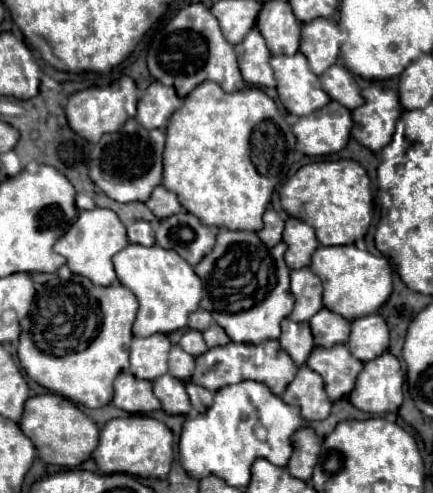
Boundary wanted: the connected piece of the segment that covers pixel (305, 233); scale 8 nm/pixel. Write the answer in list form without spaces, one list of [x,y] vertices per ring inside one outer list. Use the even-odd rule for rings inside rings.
[[[290,217],[286,221],[286,229],[284,229],[284,243],[288,245],[288,251],[284,255],[286,265],[290,269],[302,269],[310,265],[312,253],[318,247],[318,239],[314,235],[314,229],[310,225],[306,225],[300,219]]]

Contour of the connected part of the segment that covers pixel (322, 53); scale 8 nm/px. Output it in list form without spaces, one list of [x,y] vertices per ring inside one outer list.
[[[314,19],[302,25],[300,51],[306,55],[312,71],[322,75],[330,65],[336,63],[340,53],[342,33],[330,19]]]

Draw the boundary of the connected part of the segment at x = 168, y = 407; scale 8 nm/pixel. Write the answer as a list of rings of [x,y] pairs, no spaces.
[[[168,373],[154,381],[154,395],[160,399],[162,409],[170,415],[186,415],[192,409],[184,383]]]

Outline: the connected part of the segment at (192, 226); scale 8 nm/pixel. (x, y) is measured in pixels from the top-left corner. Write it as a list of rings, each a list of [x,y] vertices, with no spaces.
[[[180,211],[162,219],[156,229],[156,243],[164,249],[174,249],[190,265],[196,265],[212,247],[216,229],[202,225],[192,213]]]

